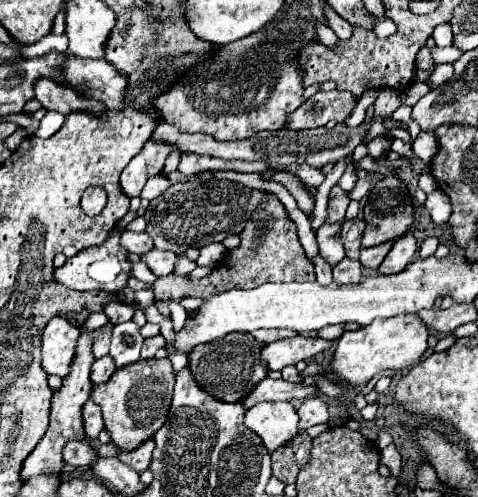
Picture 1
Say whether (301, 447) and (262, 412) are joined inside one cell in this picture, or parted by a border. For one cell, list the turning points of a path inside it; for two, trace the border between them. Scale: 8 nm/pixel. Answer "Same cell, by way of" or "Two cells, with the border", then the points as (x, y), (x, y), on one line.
Two cells, with the border (270, 452), (273, 452), (275, 449), (278, 449), (281, 445), (287, 444), (287, 441), (290, 441), (293, 437), (295, 437), (295, 435), (300, 430)

